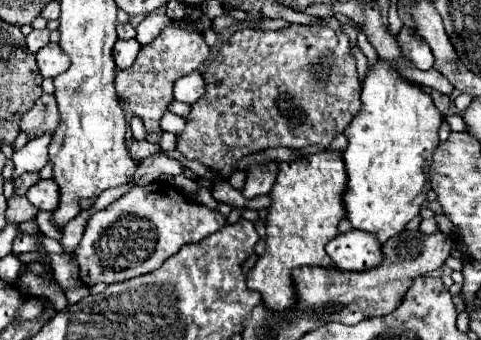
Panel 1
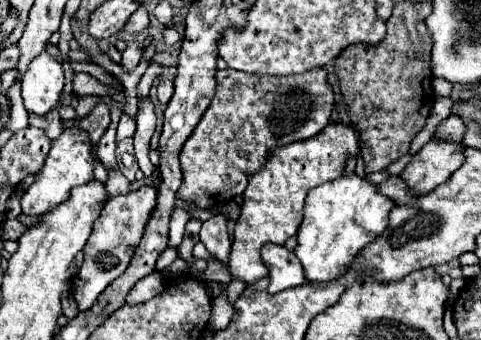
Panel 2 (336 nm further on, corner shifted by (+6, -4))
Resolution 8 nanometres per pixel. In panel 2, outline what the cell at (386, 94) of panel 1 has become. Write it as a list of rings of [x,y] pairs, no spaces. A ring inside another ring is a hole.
[[[356,174],[352,176],[340,176],[336,180],[324,182],[316,188],[312,188],[306,196],[304,204],[304,220],[298,228],[296,234],[296,248],[294,254],[298,256],[302,268],[304,268],[304,278],[306,282],[332,282],[344,276],[352,268],[354,258],[360,256],[360,250],[364,250],[370,242],[374,242],[376,236],[380,236],[386,226],[388,226],[388,214],[394,208],[394,202],[386,196],[382,196],[374,184],[366,182],[364,178],[358,178]]]

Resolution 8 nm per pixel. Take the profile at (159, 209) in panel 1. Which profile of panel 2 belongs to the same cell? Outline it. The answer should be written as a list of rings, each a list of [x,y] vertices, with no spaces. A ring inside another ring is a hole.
[[[142,186],[138,192],[128,192],[124,196],[110,198],[104,204],[102,216],[96,218],[92,234],[84,246],[84,262],[80,266],[80,272],[72,280],[72,294],[78,304],[78,310],[88,310],[96,302],[100,292],[104,292],[104,288],[126,270],[136,246],[140,244],[144,226],[154,204],[156,190],[152,186]]]

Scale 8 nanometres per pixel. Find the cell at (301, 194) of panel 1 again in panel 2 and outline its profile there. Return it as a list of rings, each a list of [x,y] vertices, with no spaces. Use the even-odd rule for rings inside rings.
[[[330,122],[330,126],[326,126],[320,134],[312,136],[310,140],[300,140],[270,150],[266,164],[258,172],[248,176],[248,186],[242,194],[244,202],[234,228],[232,254],[228,264],[232,278],[240,278],[246,284],[252,284],[268,276],[268,270],[260,260],[260,248],[266,242],[284,244],[290,236],[298,232],[298,226],[302,222],[304,198],[308,190],[340,176],[350,156],[360,156],[360,140],[352,126],[340,122]]]

